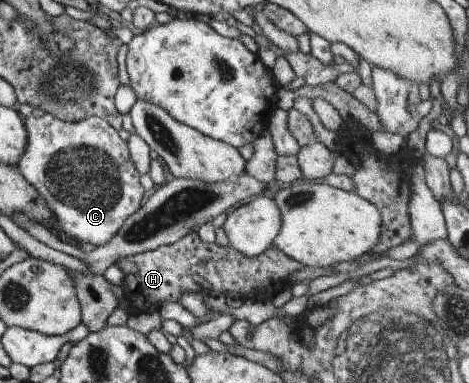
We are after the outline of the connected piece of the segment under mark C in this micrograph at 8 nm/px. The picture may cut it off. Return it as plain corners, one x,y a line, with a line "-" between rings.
44,113
41,117
33,117
32,115
22,120
25,129
27,130
28,143
26,144
25,153
19,158
16,163
19,173
35,188
35,191
48,203
49,209
53,212
55,225
62,229
63,233
71,239
77,241
85,248
95,248
97,246
104,246
112,237
118,232
121,224
125,221
127,216
138,210
141,205
141,199
145,199
147,192
139,184
139,173
135,169
131,161
126,141
119,138
117,130
111,127
105,119
91,116
78,122
64,122
63,120
53,117
51,114

